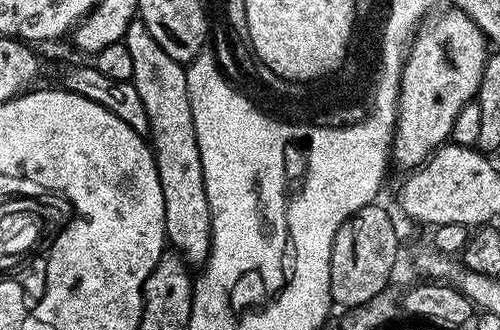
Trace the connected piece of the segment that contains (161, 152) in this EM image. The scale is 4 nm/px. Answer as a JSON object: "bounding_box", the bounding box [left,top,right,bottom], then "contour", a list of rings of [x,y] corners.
{"bounding_box":[123,17,212,265],"contour":[[[139,17],[126,29],[123,40],[130,49],[134,73],[130,82],[138,89],[142,105],[146,105],[148,135],[152,156],[156,158],[158,177],[164,198],[164,234],[167,242],[192,265],[203,264],[212,247],[212,218],[210,201],[206,197],[206,185],[202,173],[202,157],[198,149],[198,137],[194,129],[194,117],[188,96],[188,72],[154,37]]]}

